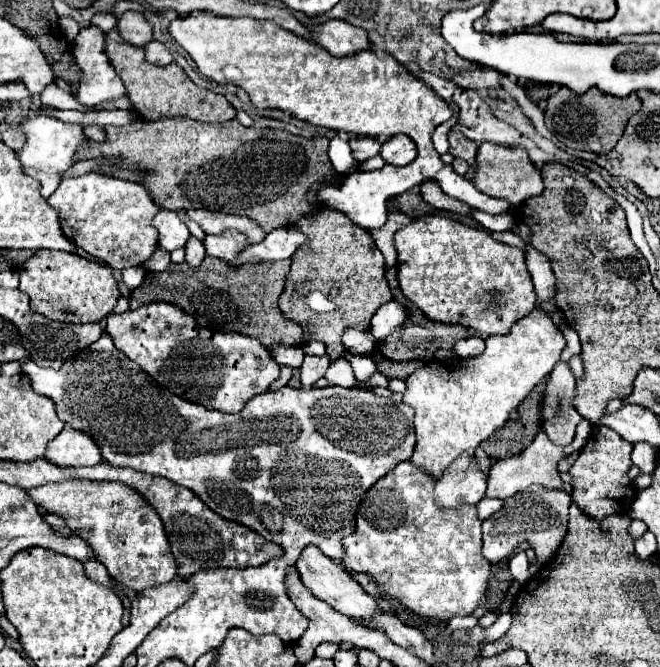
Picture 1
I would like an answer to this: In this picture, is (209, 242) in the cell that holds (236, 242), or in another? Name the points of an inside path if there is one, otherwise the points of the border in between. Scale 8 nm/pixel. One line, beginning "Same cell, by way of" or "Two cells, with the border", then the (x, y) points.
Same cell, by way of (223, 241)

